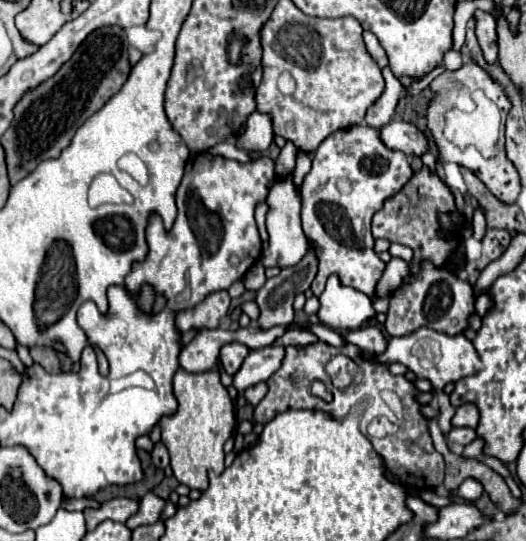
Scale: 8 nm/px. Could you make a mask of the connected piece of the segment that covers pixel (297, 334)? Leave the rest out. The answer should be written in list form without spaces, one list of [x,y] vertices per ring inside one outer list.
[[[290,329],[286,331],[280,339],[276,339],[272,345],[310,345],[310,343],[316,343],[318,339],[310,333],[310,331],[296,331],[296,329]]]

